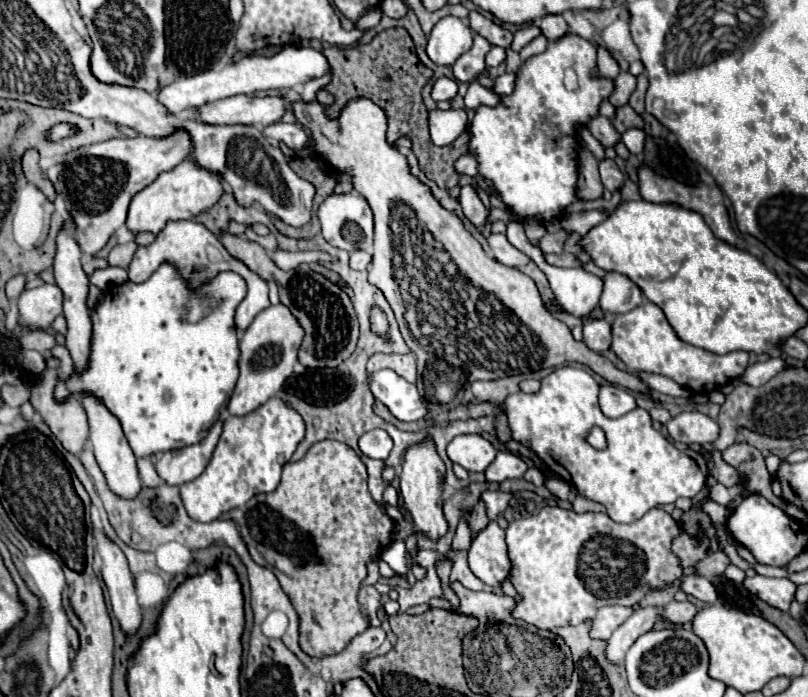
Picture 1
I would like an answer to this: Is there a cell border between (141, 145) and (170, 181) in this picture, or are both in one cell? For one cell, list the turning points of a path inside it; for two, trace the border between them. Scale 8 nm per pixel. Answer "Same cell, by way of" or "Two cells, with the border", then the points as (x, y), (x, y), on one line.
Two cells, with the border (126, 222), (132, 198), (146, 188), (146, 186), (152, 184), (160, 174), (171, 172), (178, 164), (191, 157)

